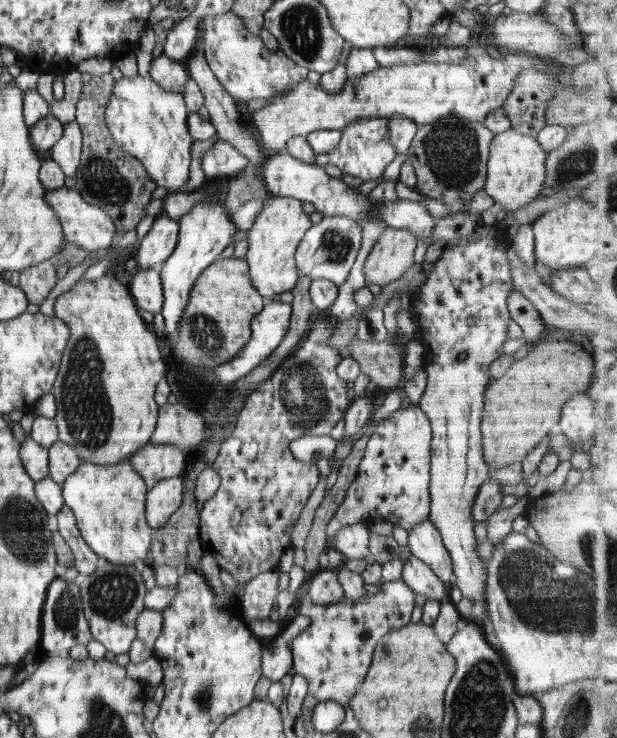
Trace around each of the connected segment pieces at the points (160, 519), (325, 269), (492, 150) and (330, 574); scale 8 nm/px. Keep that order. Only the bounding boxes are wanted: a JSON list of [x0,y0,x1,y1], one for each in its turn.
[[146,476,184,529],[296,215,362,288],[484,128,547,210],[304,567,344,605]]

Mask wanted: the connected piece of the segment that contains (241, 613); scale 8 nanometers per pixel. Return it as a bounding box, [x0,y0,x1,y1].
[237,569,278,624]

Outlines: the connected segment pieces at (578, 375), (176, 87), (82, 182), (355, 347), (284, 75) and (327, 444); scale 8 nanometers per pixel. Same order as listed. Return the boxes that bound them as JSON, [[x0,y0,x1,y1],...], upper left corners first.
[[481,334,593,470],[149,54,189,94],[73,73,158,240],[347,336,404,391],[201,11,308,101],[290,435,338,463]]

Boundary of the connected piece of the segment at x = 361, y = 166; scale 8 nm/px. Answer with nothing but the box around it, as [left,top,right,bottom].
[329,118,397,181]

